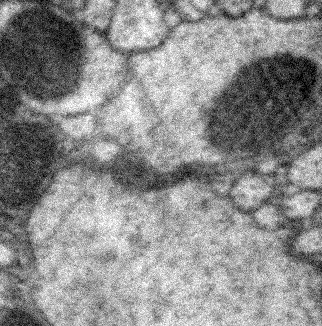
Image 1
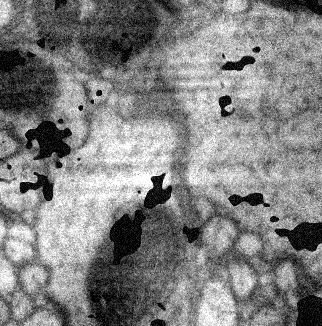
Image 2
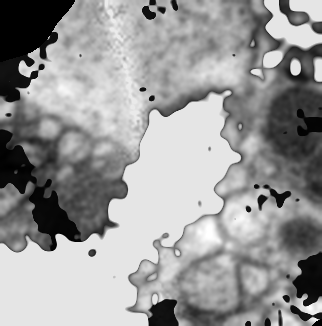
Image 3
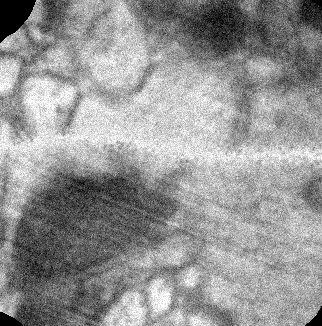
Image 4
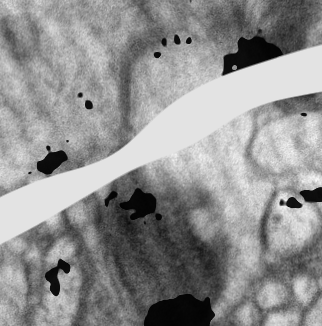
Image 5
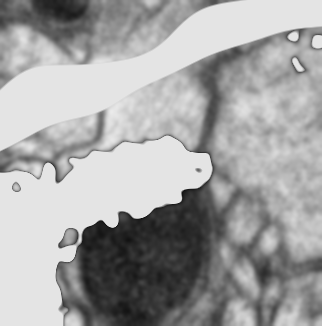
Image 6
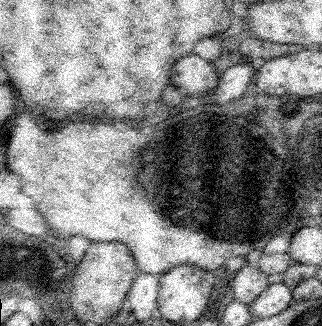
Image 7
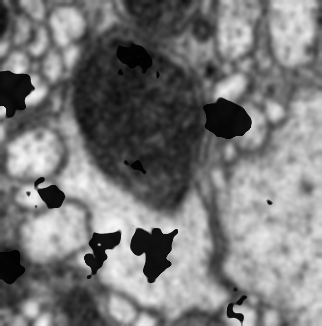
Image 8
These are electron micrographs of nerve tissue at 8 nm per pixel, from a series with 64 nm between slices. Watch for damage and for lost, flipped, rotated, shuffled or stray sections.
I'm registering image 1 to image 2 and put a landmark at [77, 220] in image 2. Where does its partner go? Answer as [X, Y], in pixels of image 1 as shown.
[189, 66]

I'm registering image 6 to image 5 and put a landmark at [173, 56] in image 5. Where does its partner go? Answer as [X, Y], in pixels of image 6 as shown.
[173, 84]

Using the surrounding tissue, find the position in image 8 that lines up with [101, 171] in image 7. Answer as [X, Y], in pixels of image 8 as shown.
[159, 223]

